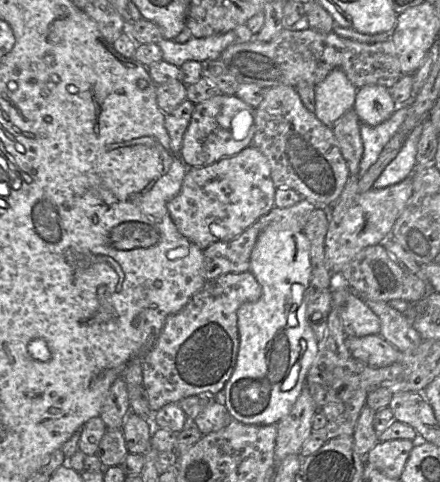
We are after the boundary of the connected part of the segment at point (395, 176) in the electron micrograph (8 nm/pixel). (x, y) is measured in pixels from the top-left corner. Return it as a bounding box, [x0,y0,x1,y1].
[373,124,423,190]

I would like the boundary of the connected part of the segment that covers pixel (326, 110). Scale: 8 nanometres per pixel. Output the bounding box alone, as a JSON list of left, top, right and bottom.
[315,68,356,127]

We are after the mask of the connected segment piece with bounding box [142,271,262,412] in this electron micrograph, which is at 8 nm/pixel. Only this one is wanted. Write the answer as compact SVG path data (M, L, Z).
M250 271L227 273L206 281L179 312L167 317L156 344L142 362L142 385L146 389L149 406L153 412L157 412L168 403L177 403L189 396L201 393L217 395L224 389L237 360L239 348L237 311L242 304L257 301L261 294L262 288Z

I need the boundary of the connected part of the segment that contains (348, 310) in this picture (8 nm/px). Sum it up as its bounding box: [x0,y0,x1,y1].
[340,290,380,337]

